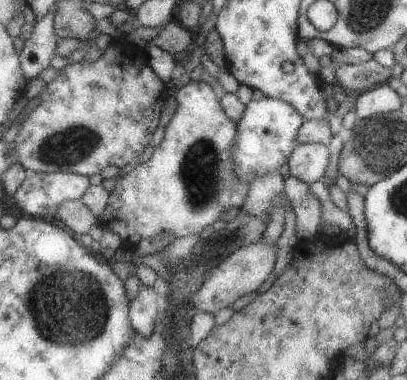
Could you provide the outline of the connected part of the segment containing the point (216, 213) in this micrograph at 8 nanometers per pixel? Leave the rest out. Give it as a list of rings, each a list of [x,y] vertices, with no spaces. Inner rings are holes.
[[[191,80],[186,85],[180,85],[180,89],[175,93],[176,98],[176,111],[173,117],[170,119],[170,122],[165,127],[165,132],[163,138],[160,140],[160,143],[153,149],[152,155],[147,159],[142,161],[142,165],[138,165],[136,169],[132,169],[130,173],[122,177],[117,177],[117,184],[114,189],[110,191],[110,197],[108,199],[108,205],[106,209],[104,209],[104,213],[102,213],[102,217],[98,217],[97,226],[102,229],[102,231],[112,231],[116,233],[122,244],[128,243],[131,241],[132,243],[138,243],[143,239],[154,239],[156,235],[160,235],[162,231],[168,231],[168,233],[172,233],[174,235],[174,239],[178,239],[178,237],[184,237],[185,235],[194,235],[200,234],[203,229],[206,229],[208,225],[213,225],[216,223],[218,219],[221,217],[223,213],[226,213],[230,210],[230,208],[240,209],[248,196],[248,190],[250,189],[250,185],[246,185],[246,183],[240,183],[238,181],[238,177],[234,175],[234,171],[232,171],[232,143],[234,143],[234,137],[236,137],[237,132],[237,123],[234,121],[230,121],[222,106],[220,105],[219,99],[216,96],[216,93],[212,87],[206,83],[204,80],[194,81]]]

